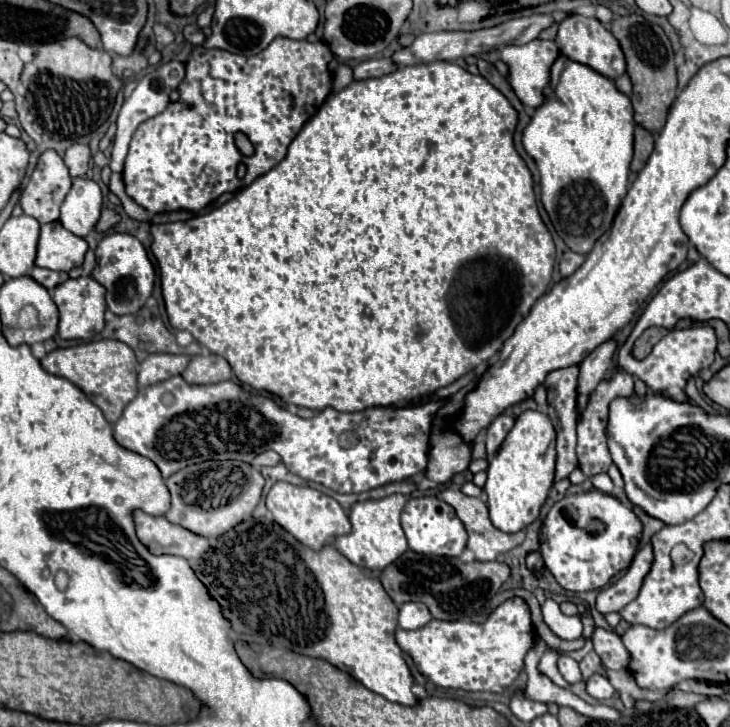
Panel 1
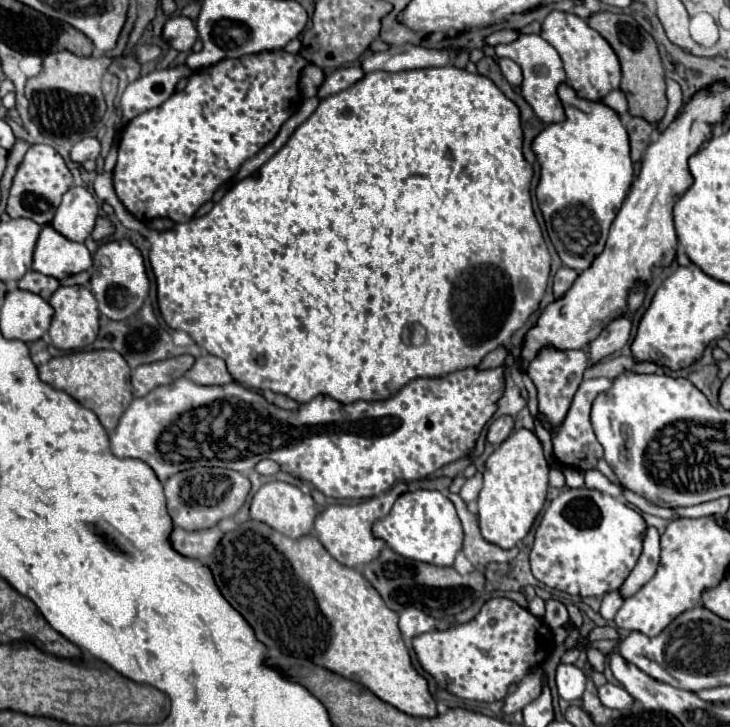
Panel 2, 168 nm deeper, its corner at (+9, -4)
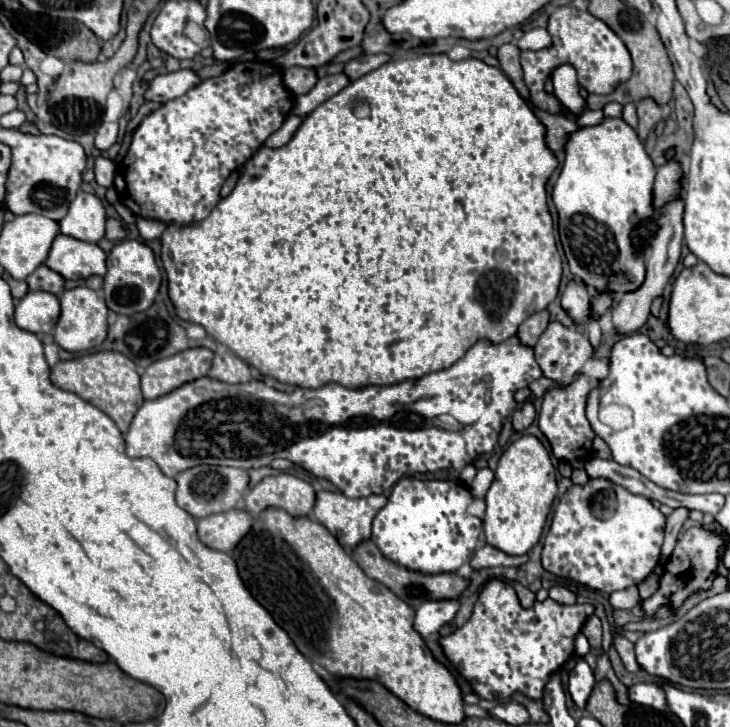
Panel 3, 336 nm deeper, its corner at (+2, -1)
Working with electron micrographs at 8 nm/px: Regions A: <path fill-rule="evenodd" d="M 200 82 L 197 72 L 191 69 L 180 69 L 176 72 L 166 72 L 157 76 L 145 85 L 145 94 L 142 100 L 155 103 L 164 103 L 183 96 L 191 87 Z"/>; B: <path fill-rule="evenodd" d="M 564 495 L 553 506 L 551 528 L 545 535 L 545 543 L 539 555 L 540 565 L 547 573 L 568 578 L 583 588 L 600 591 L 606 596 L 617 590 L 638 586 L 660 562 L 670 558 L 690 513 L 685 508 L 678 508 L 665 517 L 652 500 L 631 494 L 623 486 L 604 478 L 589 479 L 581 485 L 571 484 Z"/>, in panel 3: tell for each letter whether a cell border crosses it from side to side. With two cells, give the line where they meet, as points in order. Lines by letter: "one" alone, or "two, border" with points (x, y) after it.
A: one
B: two, border (666, 517), (663, 524), (662, 543), (660, 545), (660, 561)

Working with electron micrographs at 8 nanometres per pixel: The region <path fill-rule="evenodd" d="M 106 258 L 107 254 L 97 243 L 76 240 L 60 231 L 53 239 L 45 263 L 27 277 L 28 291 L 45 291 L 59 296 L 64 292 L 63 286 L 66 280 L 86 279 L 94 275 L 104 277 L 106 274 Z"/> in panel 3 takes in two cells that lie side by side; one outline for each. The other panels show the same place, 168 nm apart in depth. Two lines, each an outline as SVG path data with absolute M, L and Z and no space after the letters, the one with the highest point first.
M57 233L53 239L45 266L54 270L66 280L86 279L106 274L107 254L94 242L76 240Z
M45 263L36 268L26 279L28 291L45 291L58 296L64 292L65 282L66 278L45 266Z

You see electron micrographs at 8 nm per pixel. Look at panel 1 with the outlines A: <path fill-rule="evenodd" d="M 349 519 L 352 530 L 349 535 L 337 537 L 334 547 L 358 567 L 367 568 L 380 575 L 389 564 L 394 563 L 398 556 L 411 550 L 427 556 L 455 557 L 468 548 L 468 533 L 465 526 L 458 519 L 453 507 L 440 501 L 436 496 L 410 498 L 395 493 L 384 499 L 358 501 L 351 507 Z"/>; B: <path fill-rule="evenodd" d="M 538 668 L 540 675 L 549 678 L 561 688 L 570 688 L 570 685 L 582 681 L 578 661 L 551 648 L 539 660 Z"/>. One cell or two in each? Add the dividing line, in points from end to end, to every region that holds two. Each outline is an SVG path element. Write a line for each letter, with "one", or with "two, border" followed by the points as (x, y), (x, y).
A: two, border (407, 498), (400, 514), (400, 524), (408, 549)
B: two, border (559, 653), (556, 667), (558, 672), (570, 684)

